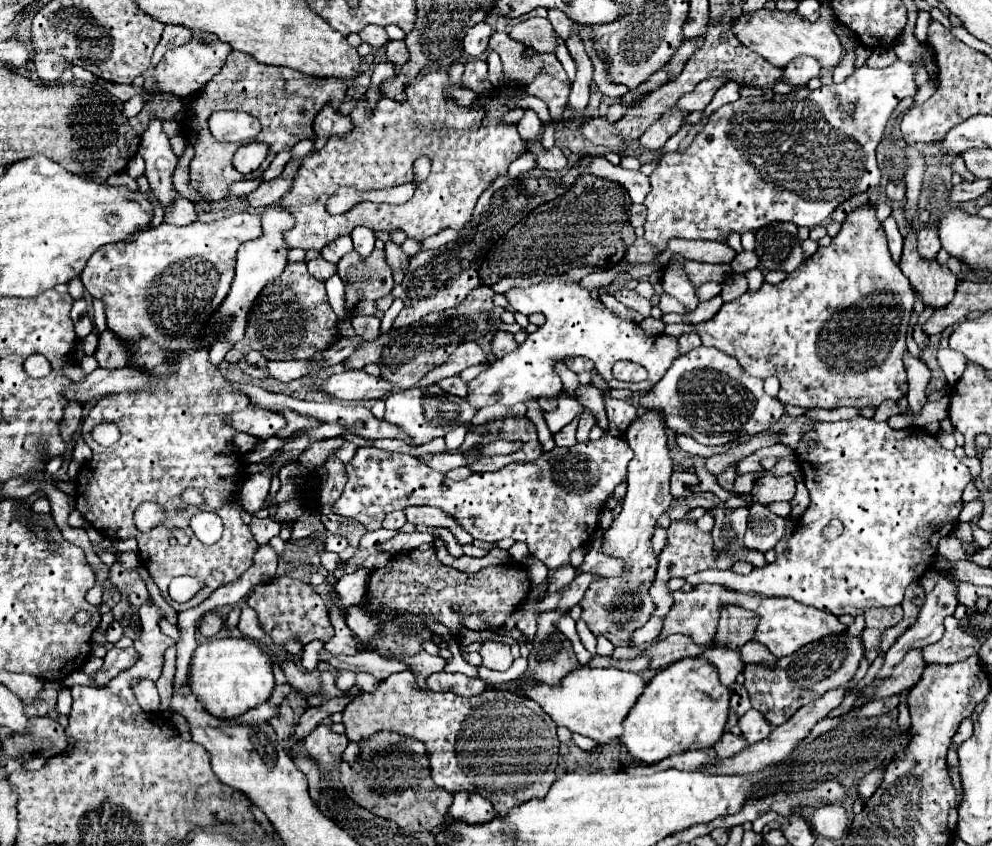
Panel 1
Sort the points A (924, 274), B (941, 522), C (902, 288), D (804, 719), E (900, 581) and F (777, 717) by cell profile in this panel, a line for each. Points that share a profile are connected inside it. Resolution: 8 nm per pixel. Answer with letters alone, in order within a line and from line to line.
A
B E
C
D
F

